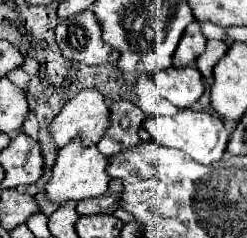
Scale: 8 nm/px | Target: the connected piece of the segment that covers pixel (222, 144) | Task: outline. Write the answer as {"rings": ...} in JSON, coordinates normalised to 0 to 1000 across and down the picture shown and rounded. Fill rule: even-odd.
{"rings":[[[733,458],[725,475],[676,492],[619,492],[619,500],[587,500],[579,508],[587,542],[611,559],[611,576],[668,609],[668,618],[709,618],[733,626],[741,643],[757,643],[773,668],[789,668],[814,693],[854,693],[870,676],[887,676],[903,660],[903,643],[919,634],[919,601],[927,601],[927,542],[911,534],[911,508],[870,483],[870,475],[830,475],[830,466],[781,466],[781,458]]]}

